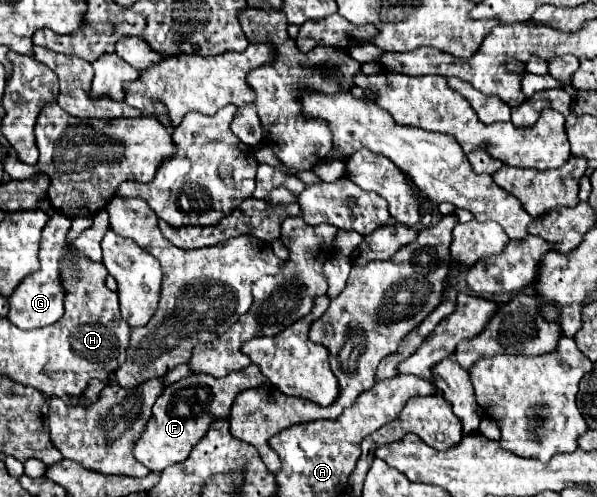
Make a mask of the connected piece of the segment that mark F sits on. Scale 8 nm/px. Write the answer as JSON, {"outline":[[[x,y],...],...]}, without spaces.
{"outline":[[[255,364],[241,372],[231,372],[225,378],[215,378],[209,374],[191,374],[177,384],[165,388],[153,406],[153,416],[147,424],[143,436],[135,442],[135,458],[147,466],[151,472],[163,472],[167,466],[183,462],[191,448],[205,436],[213,420],[227,420],[231,416],[231,406],[235,396],[247,388],[247,376],[252,376]]]}

